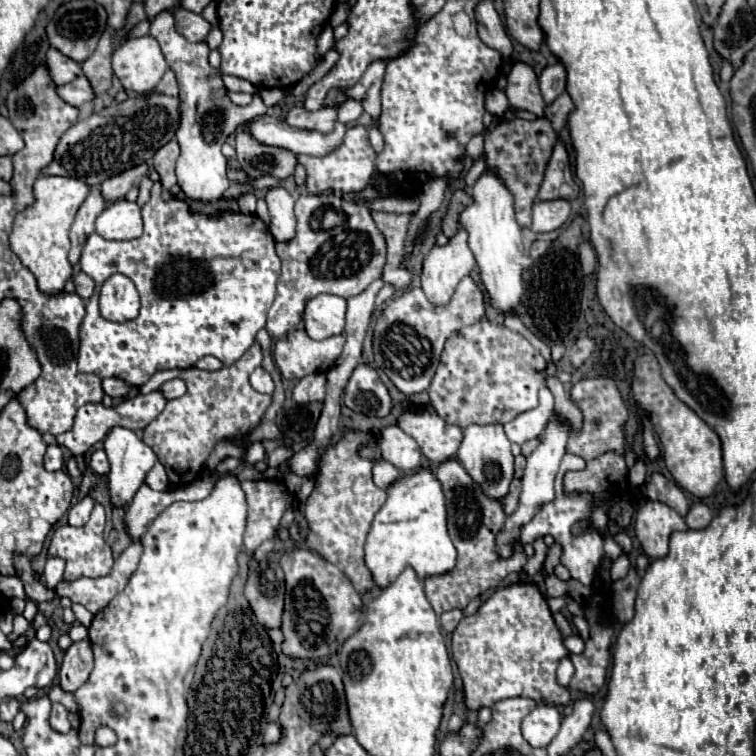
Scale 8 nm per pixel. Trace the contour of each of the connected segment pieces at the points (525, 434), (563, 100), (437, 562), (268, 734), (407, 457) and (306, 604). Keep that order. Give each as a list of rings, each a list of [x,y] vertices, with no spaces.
[[[543,387],[539,391],[539,405],[505,423],[505,435],[509,437],[509,441],[519,445],[529,439],[535,439],[545,429],[545,423],[551,419],[553,411],[553,395],[547,387]]]
[[[567,93],[559,95],[547,109],[545,109],[545,117],[553,123],[553,129],[555,131],[561,131],[565,125],[567,125],[567,117],[569,113],[575,109],[571,97]]]
[[[423,469],[417,475],[411,477],[401,477],[399,481],[395,481],[395,485],[391,485],[387,489],[387,501],[385,505],[377,511],[373,525],[369,529],[367,541],[365,541],[365,565],[371,571],[373,583],[379,589],[385,589],[387,585],[391,585],[407,567],[411,567],[419,581],[425,581],[429,577],[437,577],[437,575],[445,575],[455,567],[457,561],[457,549],[453,547],[449,535],[447,535],[447,513],[445,513],[445,497],[441,491],[439,481],[435,479],[433,471]]]
[[[271,721],[271,723],[267,725],[263,737],[265,737],[265,743],[277,743],[277,741],[281,739],[281,727],[279,727],[279,723]]]
[[[389,425],[381,431],[379,447],[383,459],[393,463],[401,471],[415,469],[421,463],[421,447],[411,435],[401,431],[397,425]]]
[[[293,549],[281,555],[279,565],[285,573],[285,609],[281,631],[285,641],[281,651],[293,659],[321,661],[337,653],[345,639],[361,627],[361,597],[345,573],[311,549]]]

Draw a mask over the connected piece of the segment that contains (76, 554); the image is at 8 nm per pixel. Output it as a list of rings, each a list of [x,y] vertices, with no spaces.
[[[99,503],[93,507],[91,517],[83,527],[75,529],[71,525],[63,525],[55,529],[51,545],[49,545],[49,557],[65,559],[67,563],[65,575],[63,575],[65,581],[73,581],[77,577],[101,577],[109,573],[113,565],[113,555],[111,555],[111,549],[103,541],[103,529],[105,529],[105,511]]]

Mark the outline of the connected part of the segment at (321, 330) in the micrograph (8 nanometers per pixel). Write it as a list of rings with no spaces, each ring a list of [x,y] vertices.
[[[317,295],[305,305],[305,331],[311,339],[327,339],[343,333],[347,301],[335,295]]]

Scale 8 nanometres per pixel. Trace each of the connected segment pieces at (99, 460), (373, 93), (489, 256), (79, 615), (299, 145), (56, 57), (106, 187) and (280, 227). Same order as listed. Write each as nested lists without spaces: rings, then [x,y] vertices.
[[[97,449],[93,451],[91,455],[91,469],[99,475],[107,475],[109,473],[109,461],[107,461],[107,455],[103,449]]]
[[[377,59],[373,61],[365,75],[349,89],[343,89],[339,93],[339,103],[345,99],[345,97],[353,97],[353,99],[359,99],[363,103],[363,109],[375,119],[375,125],[377,125],[377,119],[379,119],[379,113],[381,113],[381,83],[383,83],[383,75],[385,75],[385,67],[387,67],[387,59]]]
[[[485,171],[475,187],[473,187],[473,205],[469,205],[459,219],[461,227],[469,233],[469,247],[475,255],[475,261],[479,265],[479,275],[481,275],[481,285],[487,293],[487,301],[493,309],[501,311],[503,315],[515,315],[515,309],[519,307],[519,301],[523,297],[523,265],[521,257],[525,255],[523,241],[521,241],[521,227],[515,221],[515,211],[513,211],[513,197],[509,189],[499,181],[491,171]]]
[[[72,603],[72,610],[75,613],[76,619],[85,627],[89,628],[94,615],[91,614],[83,605]]]
[[[269,115],[249,121],[247,127],[251,137],[263,145],[281,147],[291,153],[305,153],[305,155],[317,155],[317,157],[335,149],[347,131],[347,125],[337,121],[333,133],[323,137],[321,133],[291,127],[283,119],[275,119]]]
[[[53,47],[47,51],[45,65],[47,65],[49,75],[51,75],[51,79],[53,79],[55,85],[65,85],[65,83],[73,81],[81,73],[81,65],[79,63],[71,61],[69,57],[65,57],[63,53],[59,53]]]
[[[141,163],[141,165],[135,165],[115,177],[109,177],[107,181],[101,183],[101,191],[103,191],[103,197],[107,197],[107,201],[117,201],[117,199],[123,199],[125,193],[139,185],[141,179],[147,175],[147,163]]]
[[[271,187],[265,195],[265,203],[271,215],[271,233],[275,241],[289,241],[295,235],[295,215],[293,197],[283,187]]]

